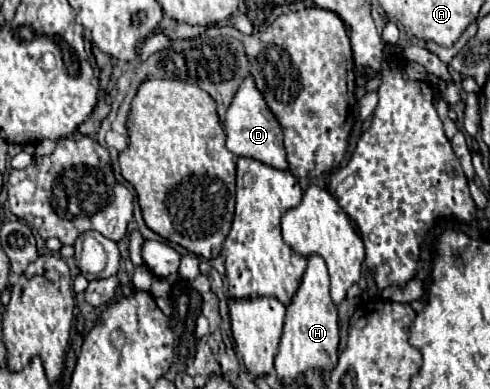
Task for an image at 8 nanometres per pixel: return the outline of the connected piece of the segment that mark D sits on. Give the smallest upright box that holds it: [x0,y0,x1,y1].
[226,77,288,169]

